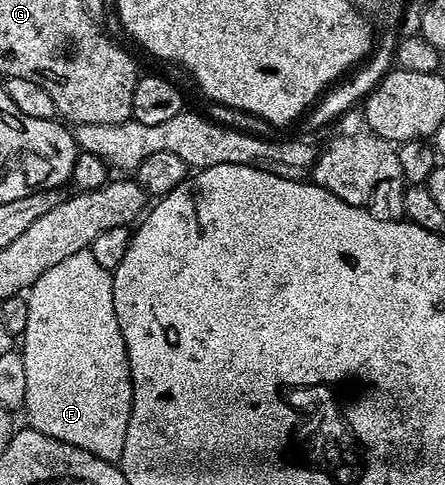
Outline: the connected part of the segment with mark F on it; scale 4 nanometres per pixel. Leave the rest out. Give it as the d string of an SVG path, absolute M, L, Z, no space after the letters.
M91 249L76 252L48 269L29 287L27 296L27 320L26 328L22 335L22 353L26 364L26 400L23 409L28 410L28 418L31 429L42 432L59 442L70 444L74 448L82 448L93 454L95 458L101 458L103 462L119 463L122 456L122 448L126 440L126 428L130 424L130 412L132 411L132 381L130 380L130 368L128 367L128 353L125 348L125 338L122 336L121 326L118 324L117 313L114 312L113 282L111 271L102 268L98 260L94 259Z

